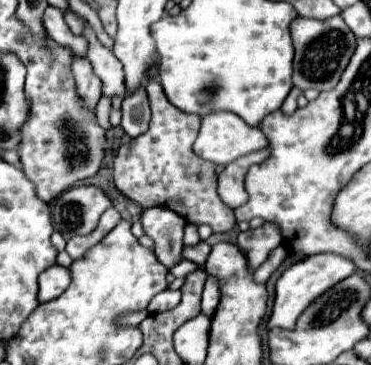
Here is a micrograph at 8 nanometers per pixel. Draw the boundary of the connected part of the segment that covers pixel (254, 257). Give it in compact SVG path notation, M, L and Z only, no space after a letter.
M265 224L257 230L249 230L247 234L239 234L239 248L247 256L251 272L255 272L267 260L269 252L281 244L281 232L277 230L277 226L271 224Z

